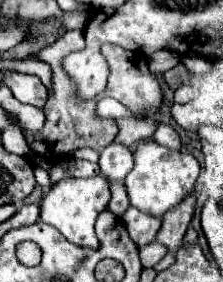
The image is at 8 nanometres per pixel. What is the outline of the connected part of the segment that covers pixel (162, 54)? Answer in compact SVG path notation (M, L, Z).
M156 51L150 57L150 71L152 73L166 73L168 69L176 67L180 63L180 57L170 53L170 51Z

